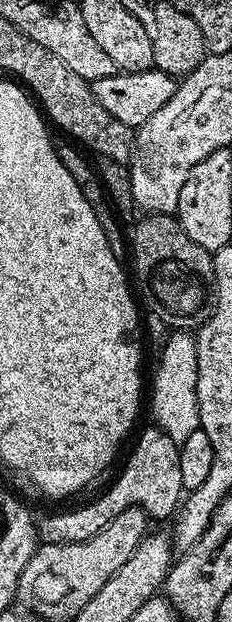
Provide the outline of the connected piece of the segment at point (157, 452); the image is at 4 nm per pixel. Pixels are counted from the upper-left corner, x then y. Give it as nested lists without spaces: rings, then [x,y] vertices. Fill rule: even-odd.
[[[150,427],[144,430],[139,435],[122,474],[95,501],[90,501],[79,509],[66,509],[63,513],[54,513],[43,525],[41,522],[36,529],[39,542],[44,545],[63,545],[92,539],[92,535],[104,531],[104,527],[108,527],[108,523],[112,523],[116,515],[135,507],[143,509],[150,519],[173,518],[184,497],[180,483],[178,446],[162,429]]]

